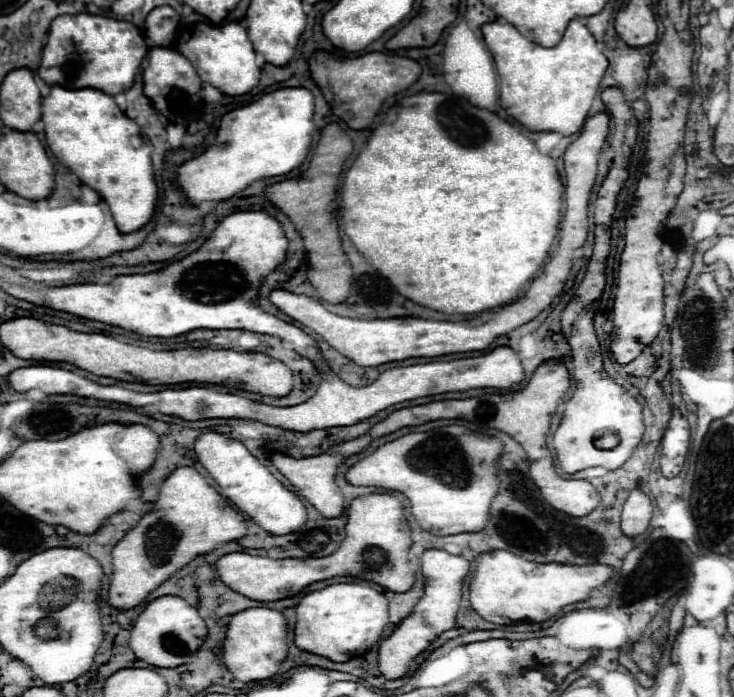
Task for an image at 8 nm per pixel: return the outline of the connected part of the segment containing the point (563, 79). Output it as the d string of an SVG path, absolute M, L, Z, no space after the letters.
M500 20L484 24L482 34L500 74L500 104L508 110L506 114L530 132L550 130L564 136L580 132L608 68L608 60L600 52L584 20L572 20L564 38L554 48L544 48L526 40L512 24Z

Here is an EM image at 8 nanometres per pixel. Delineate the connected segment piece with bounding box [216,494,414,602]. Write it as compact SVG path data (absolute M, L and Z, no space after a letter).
M370 494L352 500L348 506L346 538L342 546L324 558L264 558L246 552L226 554L216 562L216 570L226 586L234 592L258 602L274 602L296 596L302 588L328 580L334 576L360 576L368 578L392 592L408 592L414 584L414 572L408 566L408 550L412 546L412 530L404 518L402 502L392 494Z

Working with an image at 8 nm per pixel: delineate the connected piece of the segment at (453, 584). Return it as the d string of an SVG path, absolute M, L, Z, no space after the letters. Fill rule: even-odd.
M426 550L422 554L422 574L424 574L424 596L416 604L414 612L398 624L398 628L380 642L378 648L378 666L388 680L402 678L408 672L410 662L424 652L434 638L442 632L454 628L458 606L462 600L464 578L470 572L470 562L462 556L448 554L446 550Z

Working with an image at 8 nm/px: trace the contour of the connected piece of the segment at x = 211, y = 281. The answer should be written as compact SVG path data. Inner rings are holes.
M234 212L218 224L198 252L180 260L180 264L170 264L152 274L118 276L110 284L46 288L46 306L80 318L120 326L142 336L172 338L198 328L240 328L270 334L292 342L292 348L298 354L320 366L320 350L310 350L318 346L312 336L308 336L302 328L264 312L250 300L250 296L258 296L262 280L284 262L286 252L288 238L276 218L264 212Z

